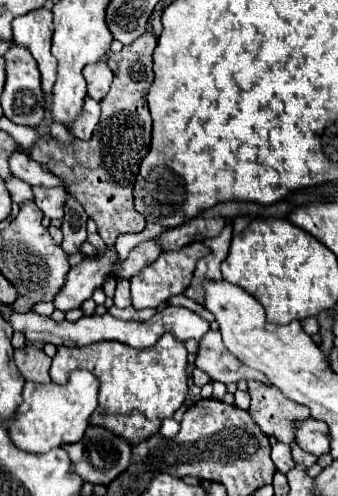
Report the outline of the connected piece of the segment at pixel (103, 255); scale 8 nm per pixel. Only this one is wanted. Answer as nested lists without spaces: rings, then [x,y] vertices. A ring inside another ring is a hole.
[[[99,251],[97,257],[85,257],[77,267],[71,267],[67,273],[65,285],[53,299],[55,309],[69,311],[79,309],[85,299],[91,297],[95,287],[105,283],[105,277],[113,271],[113,263],[117,261],[117,251]]]

